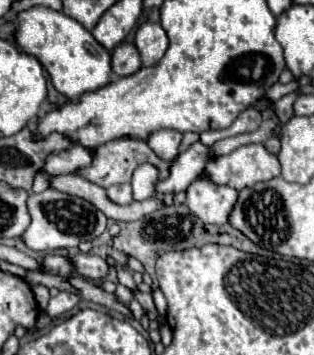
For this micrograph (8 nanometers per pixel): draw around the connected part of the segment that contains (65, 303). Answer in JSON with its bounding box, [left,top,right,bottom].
[47,292,79,318]

